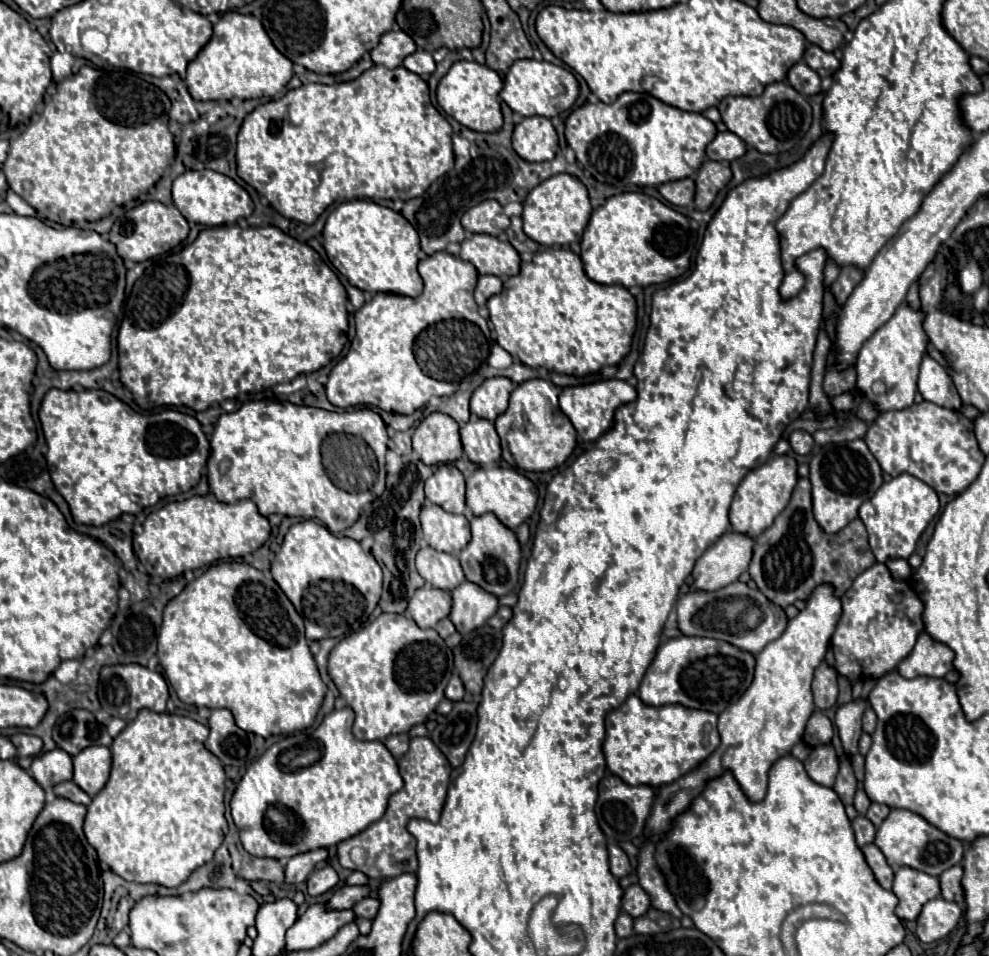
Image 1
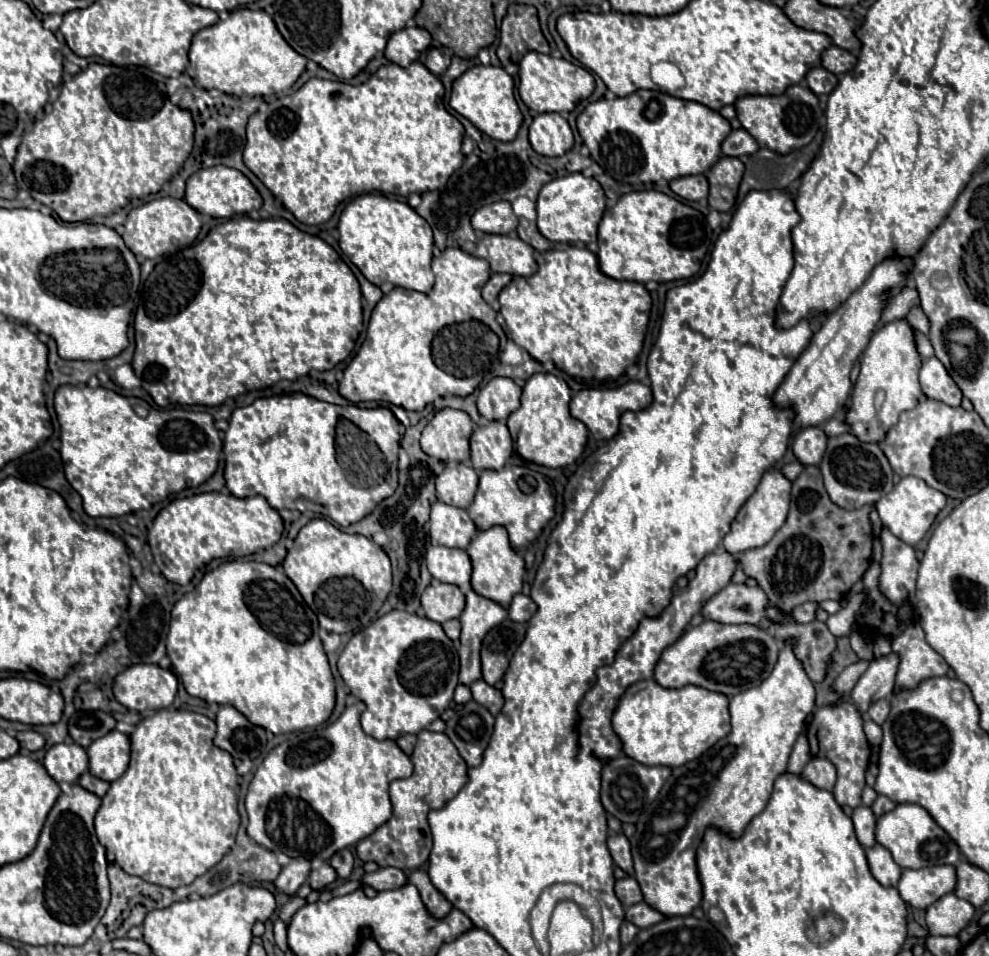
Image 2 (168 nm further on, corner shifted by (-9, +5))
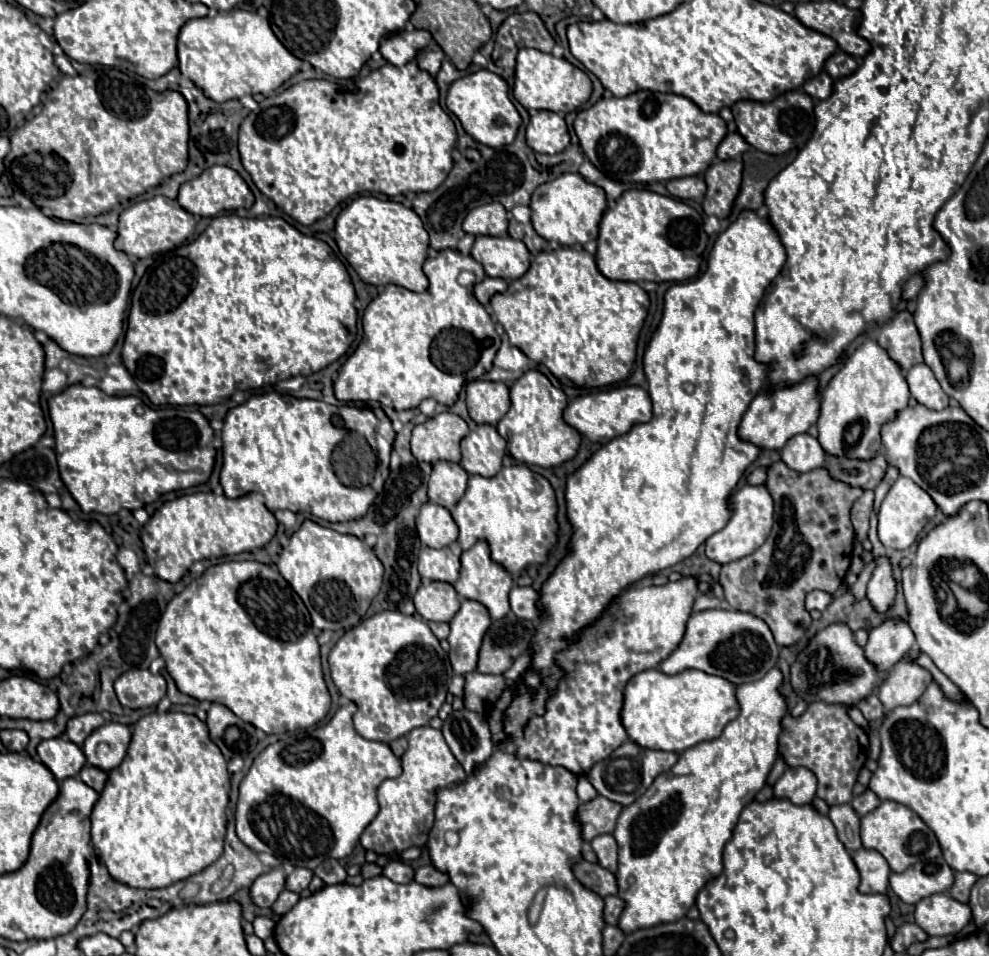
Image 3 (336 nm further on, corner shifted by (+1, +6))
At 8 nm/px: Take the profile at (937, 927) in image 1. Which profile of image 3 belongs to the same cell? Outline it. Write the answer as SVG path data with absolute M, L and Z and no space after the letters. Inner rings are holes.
M947 894L927 896L915 906L915 922L927 932L927 936L957 934L969 920L971 908Z

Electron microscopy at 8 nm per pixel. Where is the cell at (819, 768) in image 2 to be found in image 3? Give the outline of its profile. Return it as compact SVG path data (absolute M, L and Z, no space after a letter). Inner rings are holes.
M787 768L773 786L773 798L785 798L793 804L809 804L815 798L817 778L805 768Z

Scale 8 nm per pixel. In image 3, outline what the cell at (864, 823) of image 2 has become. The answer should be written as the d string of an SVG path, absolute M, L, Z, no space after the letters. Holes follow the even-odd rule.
M851 804L845 806L831 806L829 808L829 818L837 828L839 840L845 844L849 852L855 852L861 848L861 838L859 838L859 816L851 808Z

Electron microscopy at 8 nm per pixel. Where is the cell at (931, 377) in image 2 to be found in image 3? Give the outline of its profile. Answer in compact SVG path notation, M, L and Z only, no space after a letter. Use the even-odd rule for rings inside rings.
M917 364L913 366L907 374L905 374L905 380L909 384L909 390L911 390L911 396L931 408L931 410L943 410L947 408L949 404L949 398L947 394L941 390L935 374L931 372L931 368L927 364Z

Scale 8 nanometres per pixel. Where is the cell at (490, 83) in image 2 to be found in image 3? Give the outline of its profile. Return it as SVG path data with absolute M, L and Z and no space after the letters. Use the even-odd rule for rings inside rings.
M479 70L475 74L467 74L467 76L455 80L449 86L445 104L459 118L461 126L473 140L477 140L485 146L491 146L491 148L501 148L501 146L507 146L509 142L513 142L517 136L517 130L521 126L521 116L519 116L517 108L513 106L513 102L509 100L507 82L489 70Z

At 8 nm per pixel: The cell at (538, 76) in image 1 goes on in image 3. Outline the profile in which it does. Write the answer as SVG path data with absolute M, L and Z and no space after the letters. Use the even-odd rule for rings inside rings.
M521 48L517 54L517 68L515 68L515 86L513 96L519 104L527 110L553 110L553 112L573 112L581 104L589 100L593 92L593 84L589 76L567 62L565 58L555 58L553 54L545 54L535 48Z

